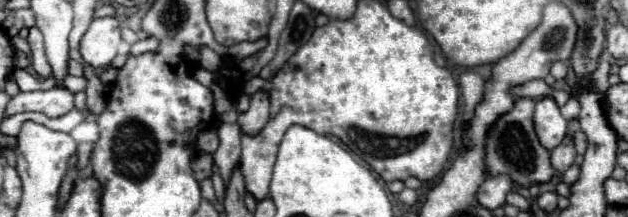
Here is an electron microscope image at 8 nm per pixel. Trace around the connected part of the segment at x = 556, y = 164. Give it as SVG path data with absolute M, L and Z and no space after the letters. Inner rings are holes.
M569 137L563 139L563 143L559 147L555 147L551 151L551 165L557 173L565 173L567 167L575 161L575 147L573 147L573 141Z

